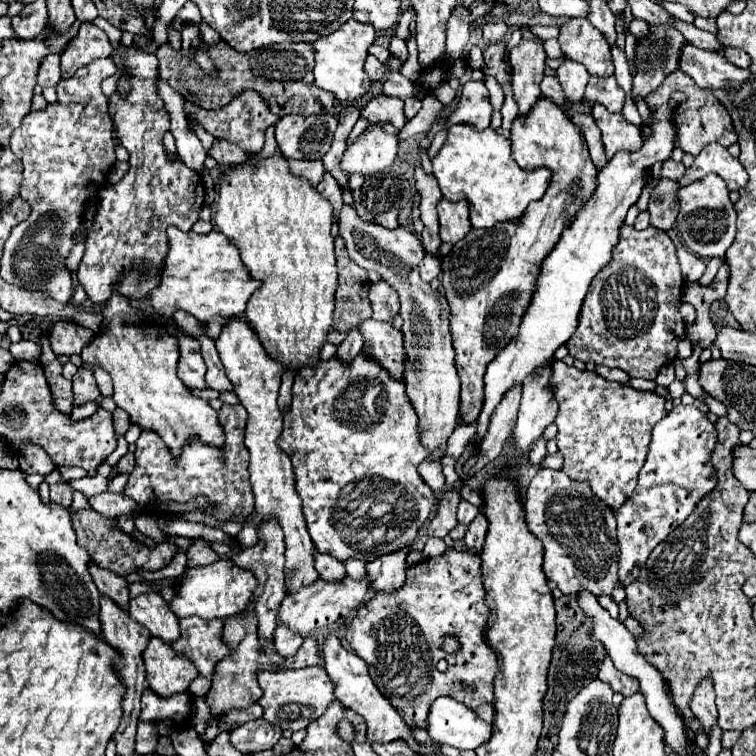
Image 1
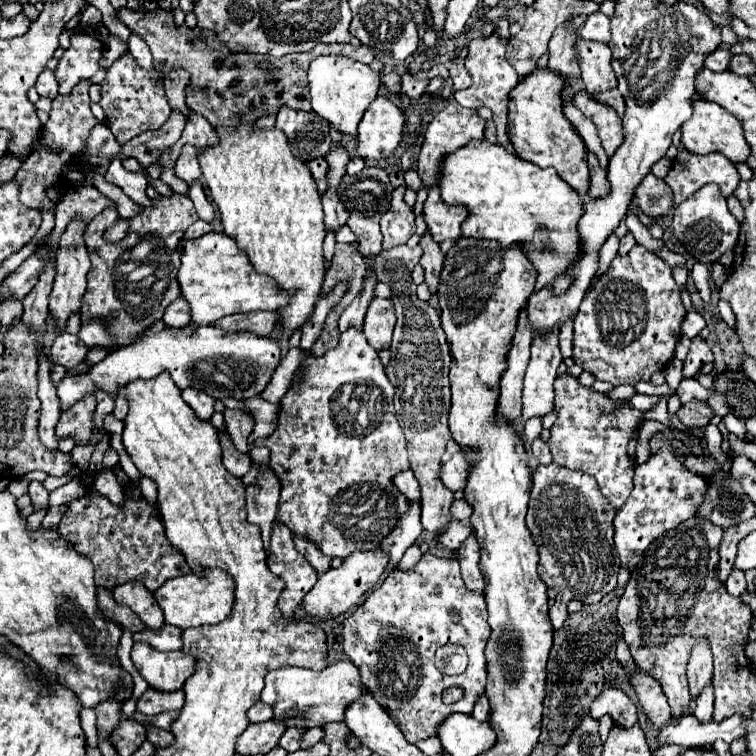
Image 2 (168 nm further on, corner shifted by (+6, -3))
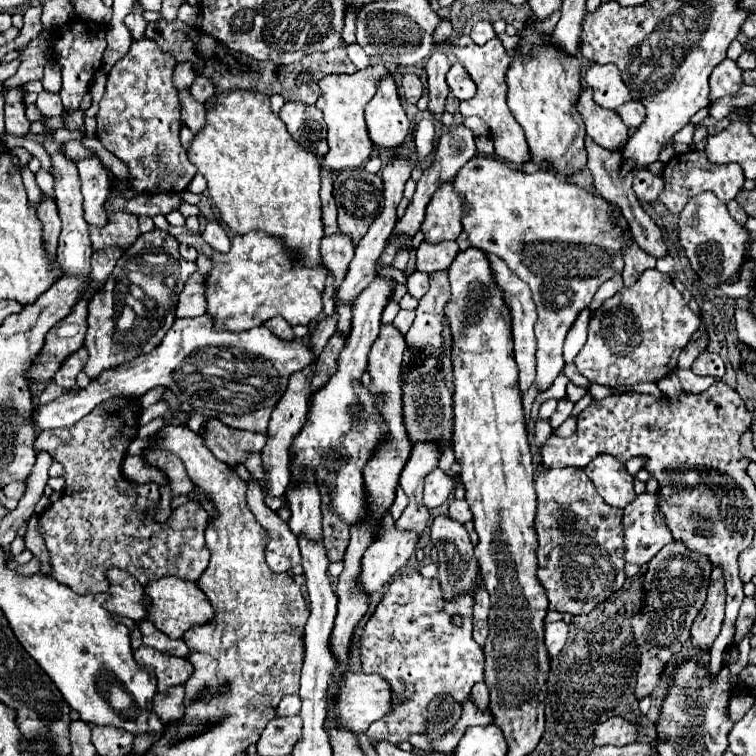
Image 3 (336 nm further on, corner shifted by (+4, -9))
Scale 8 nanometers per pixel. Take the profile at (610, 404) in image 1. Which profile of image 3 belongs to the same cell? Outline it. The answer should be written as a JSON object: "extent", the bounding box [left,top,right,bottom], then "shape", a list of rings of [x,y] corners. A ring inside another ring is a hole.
{"extent":[583,454,637,508],"shape":[[[599,454],[593,464],[583,470],[593,480],[599,496],[613,508],[625,508],[637,496],[633,490],[633,476],[623,462],[611,454]]]}

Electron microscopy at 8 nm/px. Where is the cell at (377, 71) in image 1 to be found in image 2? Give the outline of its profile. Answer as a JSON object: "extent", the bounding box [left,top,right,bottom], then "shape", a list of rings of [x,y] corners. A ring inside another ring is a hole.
{"extent":[381,72,401,94],"shape":[[[395,72],[383,74],[381,80],[383,80],[383,86],[385,86],[391,94],[399,94],[399,92],[401,92],[401,76],[399,76],[399,74],[395,74]]]}

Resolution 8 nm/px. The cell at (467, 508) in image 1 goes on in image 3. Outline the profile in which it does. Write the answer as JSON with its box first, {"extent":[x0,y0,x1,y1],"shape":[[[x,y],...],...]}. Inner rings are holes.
{"extent":[449,500,473,524],"shape":[[[453,500],[453,502],[449,504],[449,516],[455,518],[455,520],[459,520],[459,522],[463,522],[463,524],[473,518],[473,516],[471,516],[471,510],[469,510],[469,506],[467,506],[465,500]]]}

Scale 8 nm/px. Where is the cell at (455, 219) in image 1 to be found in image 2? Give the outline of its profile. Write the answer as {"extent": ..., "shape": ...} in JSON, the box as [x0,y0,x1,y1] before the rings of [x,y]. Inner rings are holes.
{"extent":[423,186,467,244],"shape":[[[439,186],[429,188],[427,200],[423,204],[423,216],[425,224],[437,244],[443,240],[457,240],[461,238],[461,224],[467,216],[465,206],[449,206],[441,200]]]}

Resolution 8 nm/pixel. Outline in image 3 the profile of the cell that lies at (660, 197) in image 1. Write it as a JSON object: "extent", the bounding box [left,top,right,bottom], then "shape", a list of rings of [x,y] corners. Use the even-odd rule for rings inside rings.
{"extent":[633,170,663,204],"shape":[[[643,170],[643,174],[635,174],[633,190],[635,190],[639,202],[655,204],[659,200],[659,194],[663,192],[663,178],[651,174],[649,170]]]}

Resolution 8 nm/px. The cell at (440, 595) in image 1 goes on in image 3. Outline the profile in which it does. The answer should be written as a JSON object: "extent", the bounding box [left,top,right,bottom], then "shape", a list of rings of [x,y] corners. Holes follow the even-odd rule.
{"extent":[359,568,483,744],"shape":[[[415,568],[395,576],[359,640],[363,672],[379,674],[391,682],[391,712],[369,726],[369,738],[387,738],[393,744],[401,744],[413,734],[427,732],[427,704],[435,696],[449,694],[461,704],[471,698],[471,688],[483,682],[483,650],[471,636],[471,606],[473,598],[465,592],[443,600],[439,580],[423,578]],[[453,614],[463,616],[459,628],[449,622]]]}

